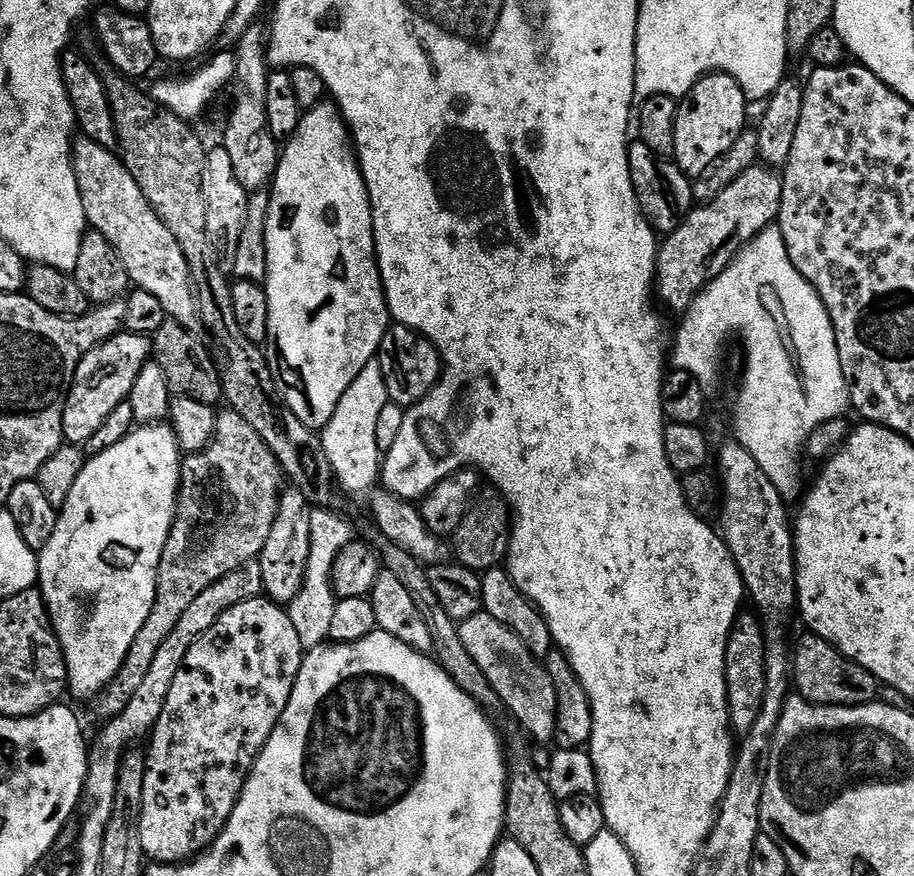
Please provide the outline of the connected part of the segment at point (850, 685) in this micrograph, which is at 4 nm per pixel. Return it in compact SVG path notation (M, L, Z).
M804 634L800 641L795 641L794 655L791 657L790 680L796 683L795 691L809 700L811 704L829 704L830 706L858 706L859 704L871 704L877 699L876 688L878 681L871 676L858 662L846 658L830 642L826 642L820 636Z

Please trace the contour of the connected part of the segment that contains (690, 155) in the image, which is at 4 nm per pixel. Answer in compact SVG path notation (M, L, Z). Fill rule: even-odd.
M710 72L692 87L679 101L676 109L676 125L674 126L674 163L689 178L695 178L710 166L730 146L734 146L734 138L745 131L744 119L748 116L750 101L745 96L742 86L734 82L725 72Z

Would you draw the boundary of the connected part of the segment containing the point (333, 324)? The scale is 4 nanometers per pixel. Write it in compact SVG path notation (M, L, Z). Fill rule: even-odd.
M325 102L317 108L309 108L301 115L298 130L283 145L276 161L276 177L270 185L268 198L268 217L266 218L266 262L268 263L268 305L270 306L270 326L266 347L263 349L266 367L274 378L280 396L294 410L294 418L302 422L302 426L313 430L322 430L334 418L334 410L338 410L338 402L342 402L342 394L346 394L346 386L358 378L362 366L366 362L377 359L380 343L390 325L388 299L384 296L384 283L380 277L380 267L376 261L376 243L374 242L374 222L372 207L366 190L366 182L360 173L360 163L356 160L356 150L344 117L335 103Z

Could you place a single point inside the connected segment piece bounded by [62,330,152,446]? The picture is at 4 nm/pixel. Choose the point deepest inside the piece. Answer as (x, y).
(105, 377)

